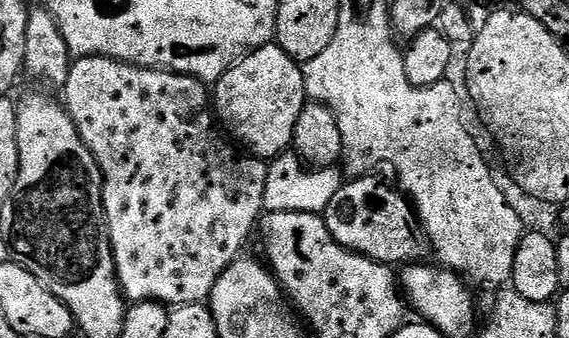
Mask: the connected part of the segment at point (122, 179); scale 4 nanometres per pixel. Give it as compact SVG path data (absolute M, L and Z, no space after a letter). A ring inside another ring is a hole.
M91 56L90 58L78 58L70 65L63 93L65 93L65 98L63 97L65 111L71 116L83 144L87 144L87 148L95 156L101 174L105 178L103 190L105 223L111 236L113 259L117 265L117 283L121 285L121 293L133 304L164 302L166 306L176 308L190 306L196 302L204 303L208 299L209 293L215 288L219 276L223 276L225 269L236 258L242 257L244 250L241 249L244 248L245 241L252 236L253 225L256 222L258 225L262 221L265 210L265 189L269 175L268 165L262 159L242 152L222 133L215 121L214 111L211 109L210 87L206 83L200 82L198 78L192 78L189 74L177 74L174 70L163 70L156 66L132 66L129 62L120 62L115 58Z

